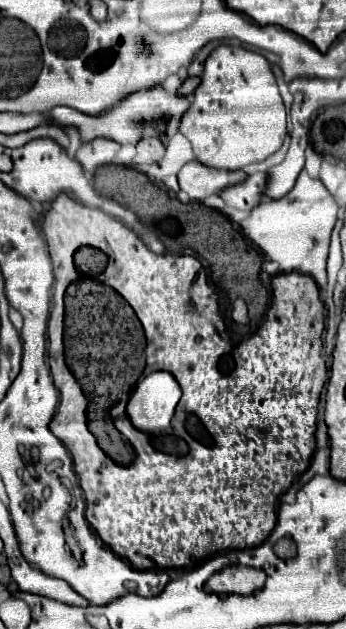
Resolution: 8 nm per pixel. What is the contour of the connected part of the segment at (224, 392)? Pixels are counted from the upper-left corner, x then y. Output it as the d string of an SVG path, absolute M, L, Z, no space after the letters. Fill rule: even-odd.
M58 195L54 199L52 209L44 215L42 229L56 275L52 315L48 323L48 363L54 387L60 393L60 405L50 429L72 455L74 471L86 499L86 521L100 535L100 539L134 569L196 569L218 551L262 545L276 525L278 497L288 491L296 475L300 477L306 467L310 467L310 459L316 449L314 435L318 403L328 375L322 359L324 305L314 279L296 271L276 275L271 281L273 298L265 321L259 331L241 342L234 351L234 345L224 329L224 319L219 313L218 295L209 284L202 265L194 257L152 253L136 237L136 233L124 227L118 219L102 213L100 209L90 209L78 201L72 201L68 195ZM74 261L82 273L92 277L100 275L106 267L106 285L126 297L142 323L146 337L144 373L168 371L176 377L182 389L182 399L170 427L154 433L154 437L152 433L146 435L142 431L138 435L134 429L134 449L114 449L114 455L124 457L108 459L98 447L84 419L86 395L64 363L62 295L74 281Z

